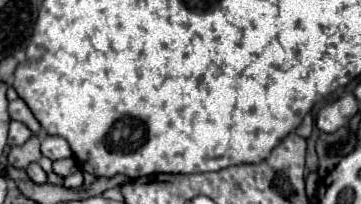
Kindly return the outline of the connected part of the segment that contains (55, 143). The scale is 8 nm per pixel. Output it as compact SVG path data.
M47 135L47 137L43 137L43 141L41 141L41 151L43 151L43 155L49 157L51 161L73 157L73 153L69 153L69 143L67 143L63 137L57 137L57 135Z

